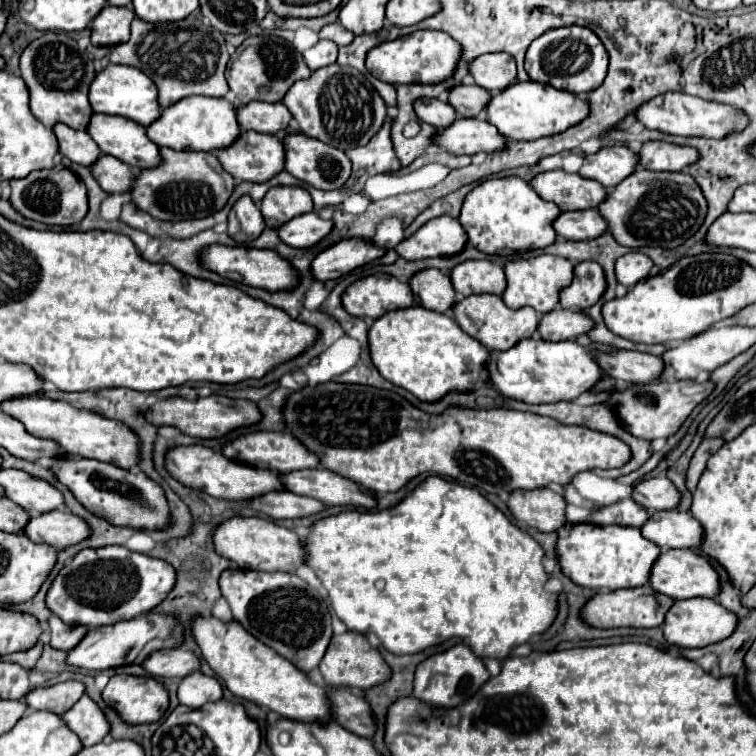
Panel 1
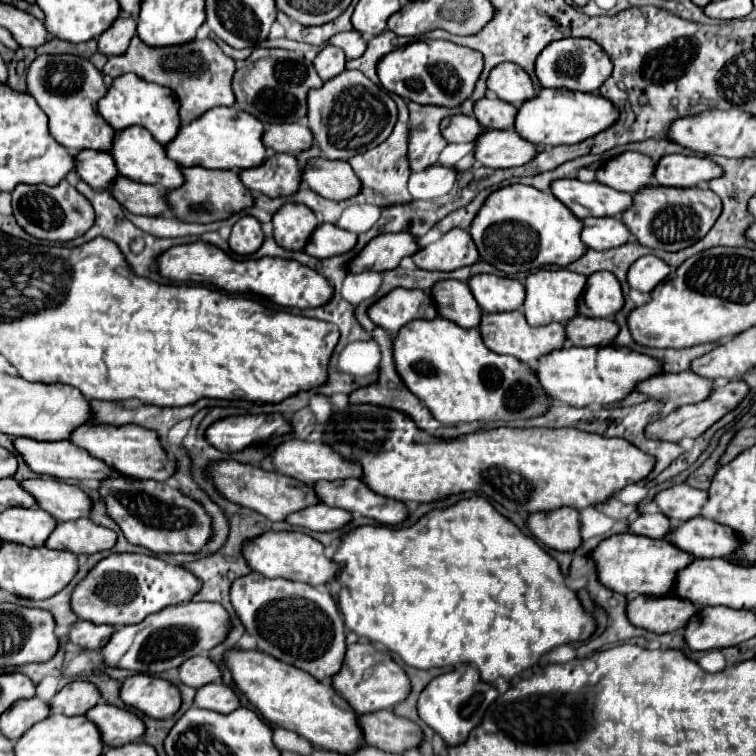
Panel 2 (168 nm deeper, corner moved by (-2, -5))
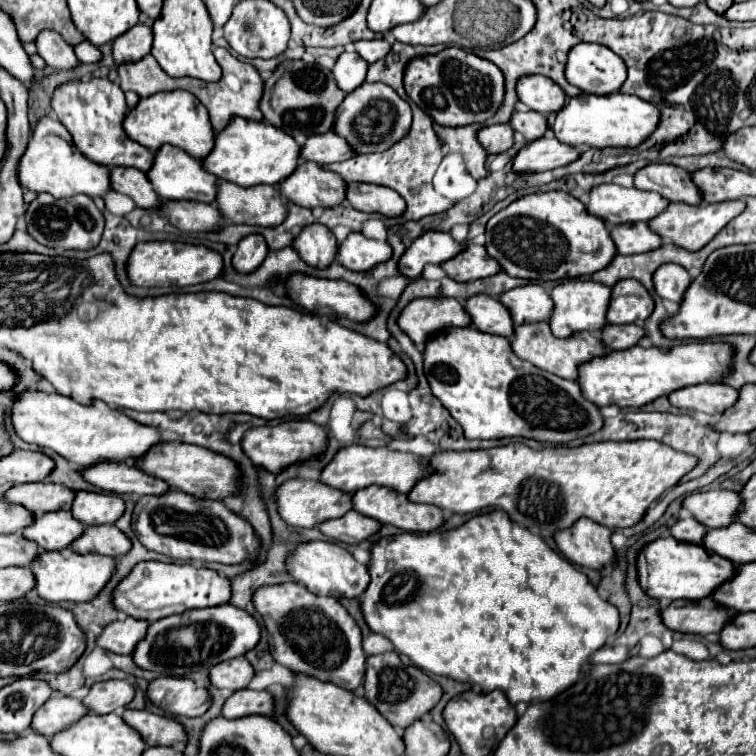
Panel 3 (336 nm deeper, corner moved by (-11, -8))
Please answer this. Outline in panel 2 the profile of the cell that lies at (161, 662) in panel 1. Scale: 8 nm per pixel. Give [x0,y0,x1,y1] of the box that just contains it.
[179,655,221,689]

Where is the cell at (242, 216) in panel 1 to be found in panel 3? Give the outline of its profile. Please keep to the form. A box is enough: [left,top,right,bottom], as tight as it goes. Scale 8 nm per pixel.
[232,234,268,272]

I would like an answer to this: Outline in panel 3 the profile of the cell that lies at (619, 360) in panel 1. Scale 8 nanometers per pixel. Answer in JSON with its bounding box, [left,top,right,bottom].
[668,384,738,416]

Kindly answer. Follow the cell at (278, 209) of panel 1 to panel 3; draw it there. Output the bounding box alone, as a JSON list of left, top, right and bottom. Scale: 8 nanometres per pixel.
[292,222,338,268]

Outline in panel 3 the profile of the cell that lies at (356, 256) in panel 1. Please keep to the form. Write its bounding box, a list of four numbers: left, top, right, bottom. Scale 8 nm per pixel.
[398,232,464,278]

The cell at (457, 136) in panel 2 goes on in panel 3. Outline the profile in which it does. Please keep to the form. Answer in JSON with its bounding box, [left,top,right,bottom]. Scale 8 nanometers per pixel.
[478,124,512,154]

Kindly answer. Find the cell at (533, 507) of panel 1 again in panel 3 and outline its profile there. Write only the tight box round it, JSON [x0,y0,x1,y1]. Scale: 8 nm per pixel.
[554,518,616,568]

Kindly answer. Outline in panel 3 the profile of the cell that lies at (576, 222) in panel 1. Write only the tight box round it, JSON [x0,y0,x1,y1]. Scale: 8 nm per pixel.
[610,222,662,254]

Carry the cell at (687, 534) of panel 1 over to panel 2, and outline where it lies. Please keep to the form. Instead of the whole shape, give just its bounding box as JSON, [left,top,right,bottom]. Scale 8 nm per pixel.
[665,517,741,559]

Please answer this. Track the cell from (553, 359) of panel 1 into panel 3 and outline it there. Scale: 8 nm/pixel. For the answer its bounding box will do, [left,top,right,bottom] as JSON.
[578,342,732,408]

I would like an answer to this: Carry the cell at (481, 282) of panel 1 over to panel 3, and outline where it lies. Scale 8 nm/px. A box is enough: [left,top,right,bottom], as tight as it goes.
[498,284,552,326]

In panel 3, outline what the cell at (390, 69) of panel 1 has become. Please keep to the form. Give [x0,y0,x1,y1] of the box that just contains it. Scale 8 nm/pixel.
[404,46,504,126]

